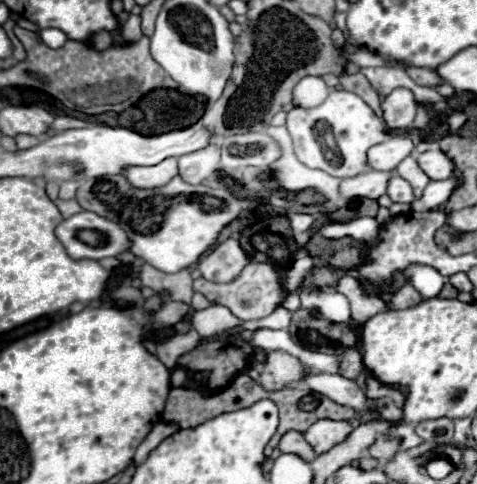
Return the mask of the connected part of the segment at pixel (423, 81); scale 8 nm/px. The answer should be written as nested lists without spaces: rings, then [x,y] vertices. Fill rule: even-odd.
[[[409,66],[407,68],[407,74],[419,84],[419,86],[427,86],[427,88],[437,88],[443,84],[443,78],[433,72],[433,70],[427,70],[427,68],[413,68]]]

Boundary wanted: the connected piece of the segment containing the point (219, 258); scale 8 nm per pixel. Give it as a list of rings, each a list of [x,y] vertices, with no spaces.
[[[229,238],[221,242],[213,252],[209,252],[205,258],[201,258],[197,262],[197,268],[201,270],[205,280],[223,284],[235,280],[247,264],[249,256],[241,248],[241,244],[235,238]]]

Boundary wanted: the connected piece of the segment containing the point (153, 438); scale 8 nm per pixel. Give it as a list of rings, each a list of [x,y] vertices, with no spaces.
[[[157,422],[157,424],[151,428],[149,436],[139,444],[133,462],[135,462],[135,464],[143,462],[143,458],[147,458],[147,454],[149,454],[149,452],[151,452],[163,438],[171,436],[175,430],[179,430],[179,426],[175,426],[175,424],[165,424],[165,422]]]

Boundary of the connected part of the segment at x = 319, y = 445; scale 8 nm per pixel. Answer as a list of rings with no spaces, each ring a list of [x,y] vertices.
[[[319,420],[305,432],[305,440],[313,446],[317,454],[323,454],[323,450],[329,450],[331,446],[335,446],[335,442],[341,442],[351,430],[353,426],[349,422]]]

